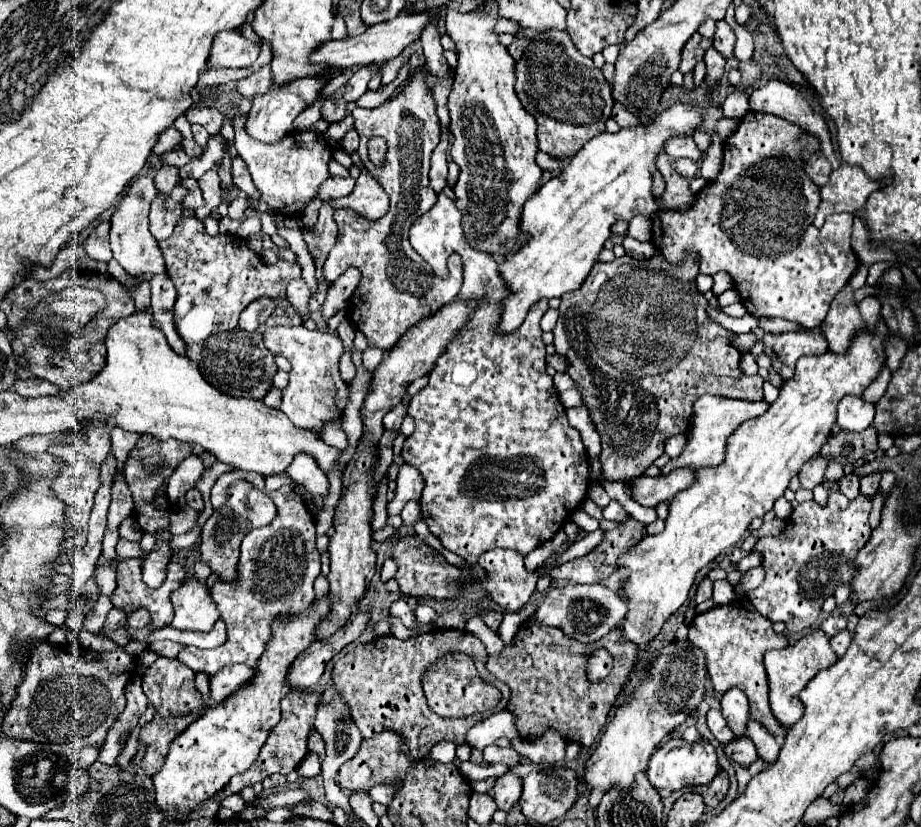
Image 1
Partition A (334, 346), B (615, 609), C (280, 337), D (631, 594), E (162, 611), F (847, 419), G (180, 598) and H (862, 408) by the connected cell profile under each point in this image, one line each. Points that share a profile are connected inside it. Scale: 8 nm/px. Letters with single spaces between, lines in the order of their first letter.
A C
B
D
E
F H
G

